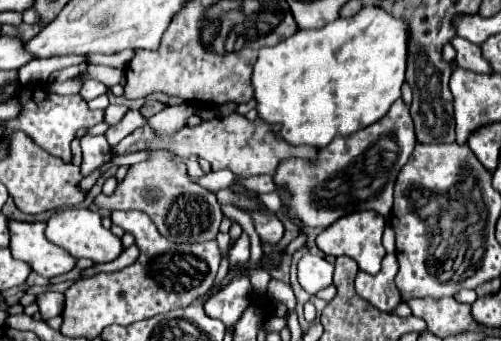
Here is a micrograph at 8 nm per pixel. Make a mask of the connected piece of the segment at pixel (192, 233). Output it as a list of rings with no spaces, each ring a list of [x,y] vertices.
[[[152,151],[148,161],[132,165],[126,177],[118,183],[116,191],[110,196],[99,194],[94,203],[109,211],[144,211],[156,223],[158,231],[174,243],[204,243],[214,239],[222,221],[222,209],[216,195],[190,181],[186,163],[174,161],[166,151]]]

